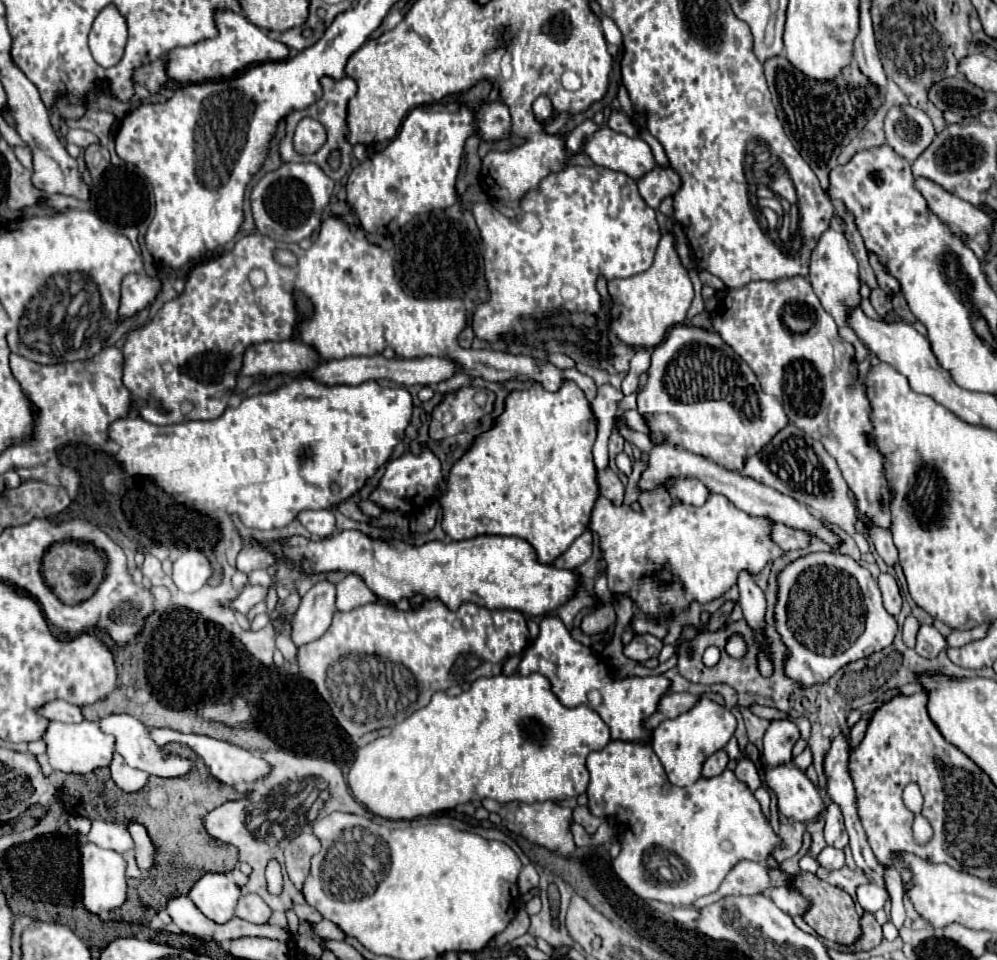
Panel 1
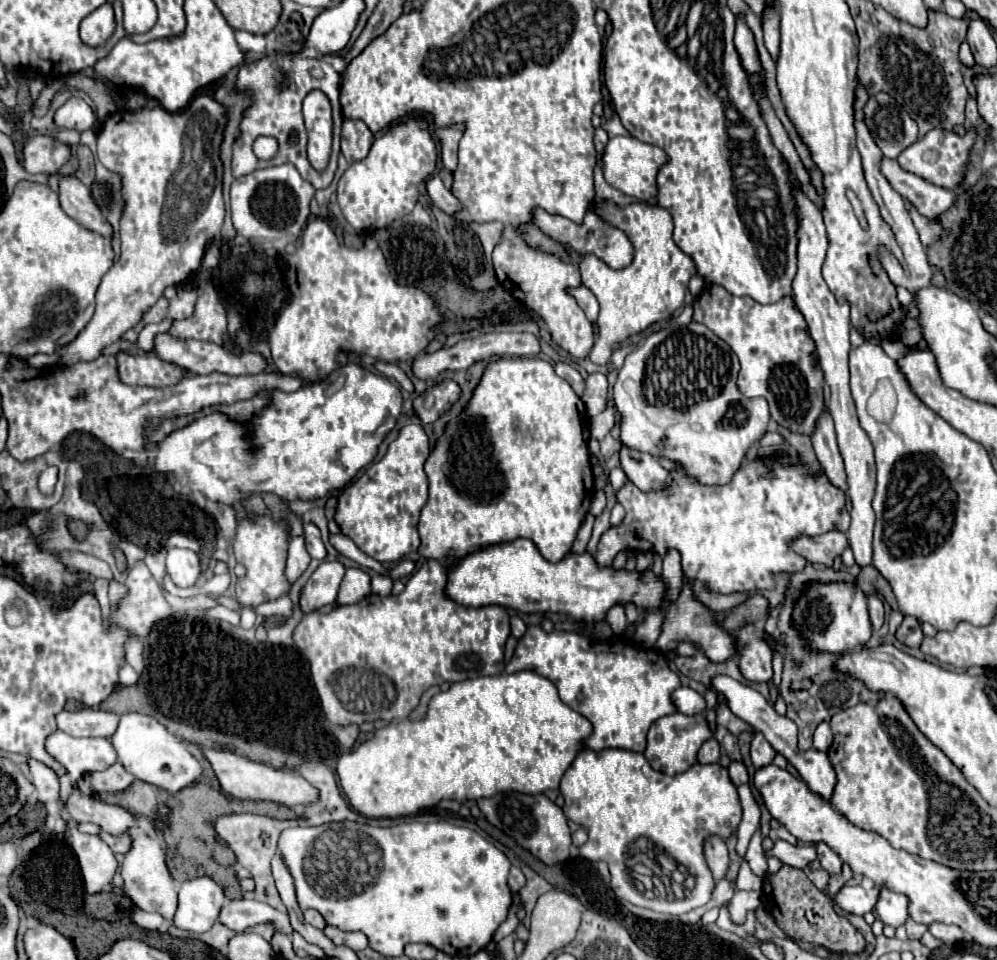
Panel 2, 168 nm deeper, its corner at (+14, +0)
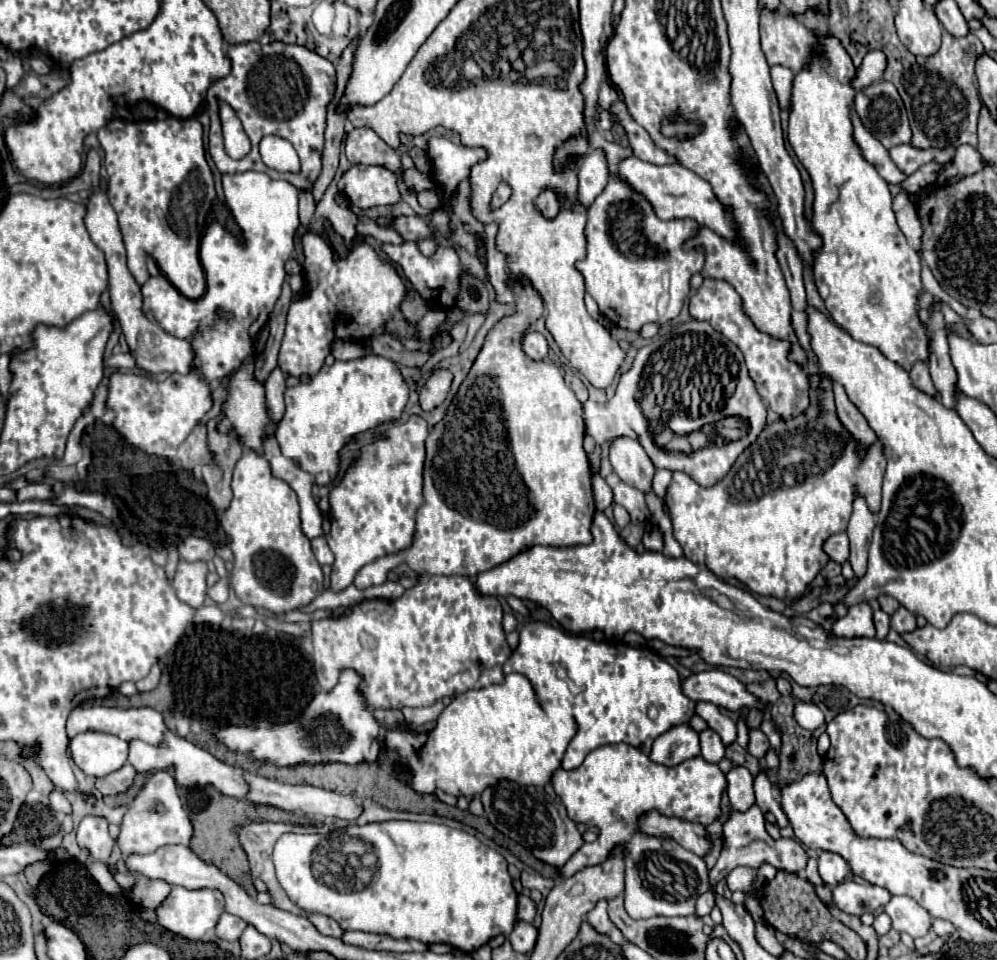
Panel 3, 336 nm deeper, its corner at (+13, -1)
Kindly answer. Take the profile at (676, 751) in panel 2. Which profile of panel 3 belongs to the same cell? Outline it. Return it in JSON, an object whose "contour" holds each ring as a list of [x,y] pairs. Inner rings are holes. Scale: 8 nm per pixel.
{"contour":[[[687,723],[671,727],[667,733],[659,735],[653,743],[653,759],[655,763],[661,763],[665,767],[675,767],[683,763],[685,759],[693,759],[701,755],[699,749],[699,733],[693,731]]]}

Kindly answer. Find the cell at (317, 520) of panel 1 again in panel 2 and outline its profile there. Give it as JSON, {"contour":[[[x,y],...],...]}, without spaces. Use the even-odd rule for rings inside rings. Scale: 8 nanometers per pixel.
{"contour":[[[304,524],[304,536],[306,536],[306,550],[312,558],[324,560],[326,558],[326,546],[320,538],[320,530],[314,524]]]}

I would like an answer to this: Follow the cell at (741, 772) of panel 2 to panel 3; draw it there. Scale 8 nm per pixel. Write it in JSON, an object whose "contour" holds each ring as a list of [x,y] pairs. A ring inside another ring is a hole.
{"contour":[[[733,767],[727,773],[727,795],[731,801],[731,807],[739,813],[745,813],[753,803],[753,775],[745,767]]]}

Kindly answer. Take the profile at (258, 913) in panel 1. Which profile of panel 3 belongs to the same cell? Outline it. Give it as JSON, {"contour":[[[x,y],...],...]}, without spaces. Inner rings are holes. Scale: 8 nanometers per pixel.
{"contour":[[[223,913],[219,923],[217,923],[217,937],[225,939],[225,941],[235,941],[241,937],[241,933],[245,931],[247,923],[231,913]]]}

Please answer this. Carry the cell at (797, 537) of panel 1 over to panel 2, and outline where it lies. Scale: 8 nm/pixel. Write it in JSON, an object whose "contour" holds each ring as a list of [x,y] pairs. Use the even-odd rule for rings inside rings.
{"contour":[[[832,530],[820,536],[800,536],[792,542],[792,548],[808,562],[832,566],[834,560],[844,552],[844,548],[848,548],[848,538],[844,532]]]}

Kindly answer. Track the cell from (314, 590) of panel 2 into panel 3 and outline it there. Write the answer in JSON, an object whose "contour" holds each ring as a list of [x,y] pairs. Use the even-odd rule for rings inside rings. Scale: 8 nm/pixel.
{"contour":[[[411,415],[407,423],[393,425],[383,439],[363,447],[355,467],[329,493],[331,533],[327,543],[335,555],[331,591],[339,593],[353,583],[355,573],[381,557],[409,549],[415,539],[415,515],[423,505],[423,461],[427,423]]]}

